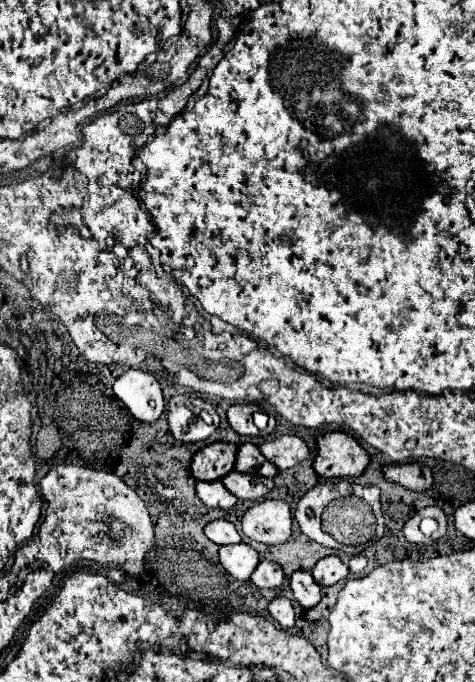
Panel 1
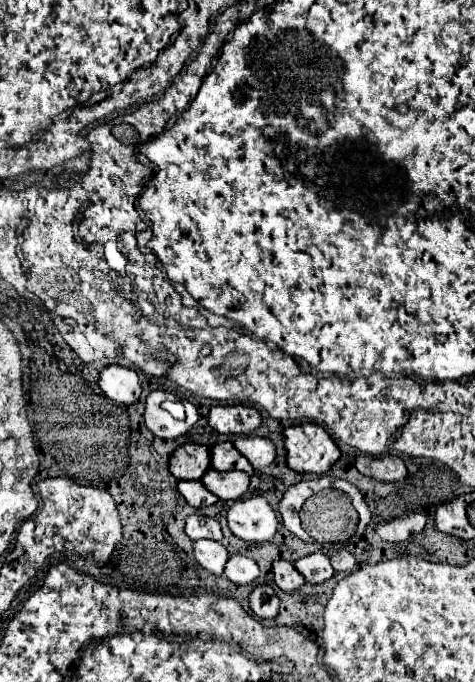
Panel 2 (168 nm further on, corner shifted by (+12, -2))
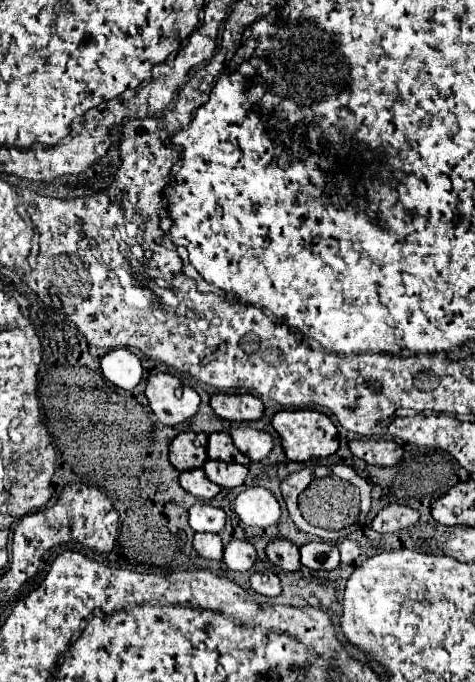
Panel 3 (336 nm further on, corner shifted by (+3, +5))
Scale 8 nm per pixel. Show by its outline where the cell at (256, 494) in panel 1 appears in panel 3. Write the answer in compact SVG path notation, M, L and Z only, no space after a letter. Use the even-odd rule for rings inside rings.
M207 460L203 466L207 478L215 484L219 484L221 488L237 488L245 482L249 468L241 466L241 464L227 464L227 462L213 462Z

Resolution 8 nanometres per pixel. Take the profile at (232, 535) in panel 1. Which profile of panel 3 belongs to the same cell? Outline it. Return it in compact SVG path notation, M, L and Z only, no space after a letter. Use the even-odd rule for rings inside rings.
M195 502L189 508L189 526L195 532L221 532L225 528L225 512L211 504Z

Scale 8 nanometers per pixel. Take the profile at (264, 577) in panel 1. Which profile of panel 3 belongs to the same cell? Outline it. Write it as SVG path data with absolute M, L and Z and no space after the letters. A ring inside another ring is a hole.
M233 540L225 546L225 556L223 562L227 564L227 568L237 570L237 572L247 572L255 566L257 554L253 544L243 542L243 540Z

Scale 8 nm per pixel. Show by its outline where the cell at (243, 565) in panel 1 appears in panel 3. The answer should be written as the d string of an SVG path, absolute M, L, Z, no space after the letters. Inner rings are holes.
M211 532L195 534L193 546L195 546L197 554L207 558L207 560L223 560L223 548L225 546L223 546L219 534L211 534Z

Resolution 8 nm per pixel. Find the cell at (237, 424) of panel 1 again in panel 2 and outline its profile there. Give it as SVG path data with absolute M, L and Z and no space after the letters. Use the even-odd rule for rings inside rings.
M216 405L208 413L208 421L218 433L248 435L260 425L260 413L248 405Z

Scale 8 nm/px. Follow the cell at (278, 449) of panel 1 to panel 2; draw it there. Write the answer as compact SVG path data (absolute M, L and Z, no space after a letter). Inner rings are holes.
M238 437L234 447L252 463L254 469L262 469L276 459L276 447L264 437Z

